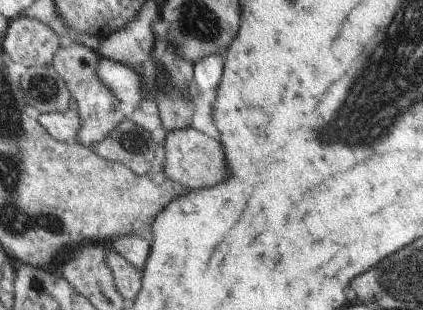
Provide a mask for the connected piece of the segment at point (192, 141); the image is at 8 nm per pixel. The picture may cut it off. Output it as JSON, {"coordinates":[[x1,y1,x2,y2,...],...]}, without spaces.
{"coordinates":[[189,127,167,135,164,146,167,155,166,172,186,188,191,190,201,189,201,187,213,187,213,185,225,181,227,163,225,163,223,147,221,147,221,143,217,143,209,135]]}

